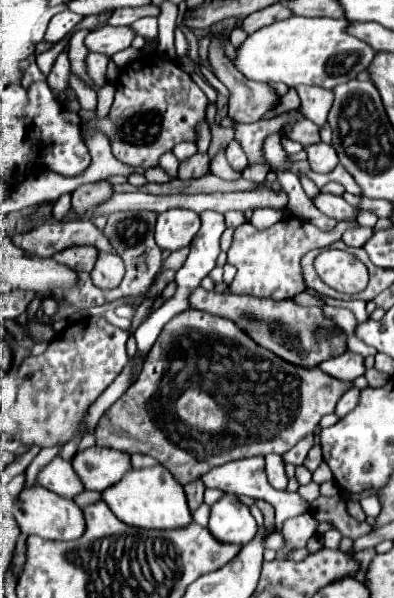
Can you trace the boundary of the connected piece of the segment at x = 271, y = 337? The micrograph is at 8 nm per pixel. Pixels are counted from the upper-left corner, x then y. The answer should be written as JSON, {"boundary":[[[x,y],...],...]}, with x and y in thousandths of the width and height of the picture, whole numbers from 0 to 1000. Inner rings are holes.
{"boundary":[[[497,480],[497,487],[487,487],[487,497],[482,497],[482,513],[594,537],[660,580],[690,587],[695,594],[706,594],[711,600],[741,610],[807,614],[817,604],[868,594],[878,587],[873,557],[853,560],[843,574],[812,574],[812,567],[802,567],[802,547],[858,547],[838,530],[822,527],[812,513],[766,513],[766,510],[751,510],[741,500],[695,503],[695,500],[660,500],[645,493],[543,490],[543,487],[518,487],[513,480]]]}

